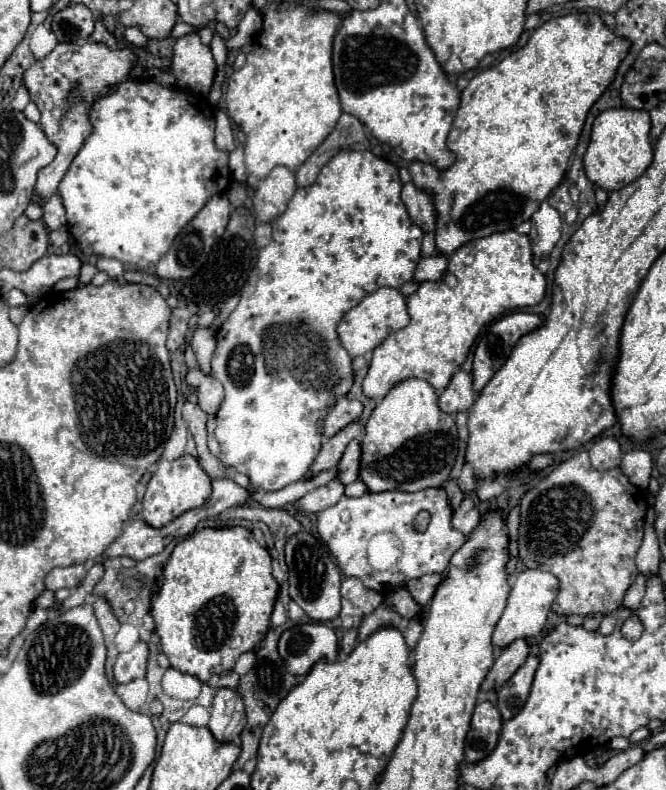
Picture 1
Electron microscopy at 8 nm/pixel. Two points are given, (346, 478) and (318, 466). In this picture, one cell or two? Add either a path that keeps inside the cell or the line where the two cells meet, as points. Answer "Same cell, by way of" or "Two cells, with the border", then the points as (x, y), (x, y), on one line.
Two cells, with the border (338, 467), (339, 460), (343, 457), (349, 442), (361, 438)

